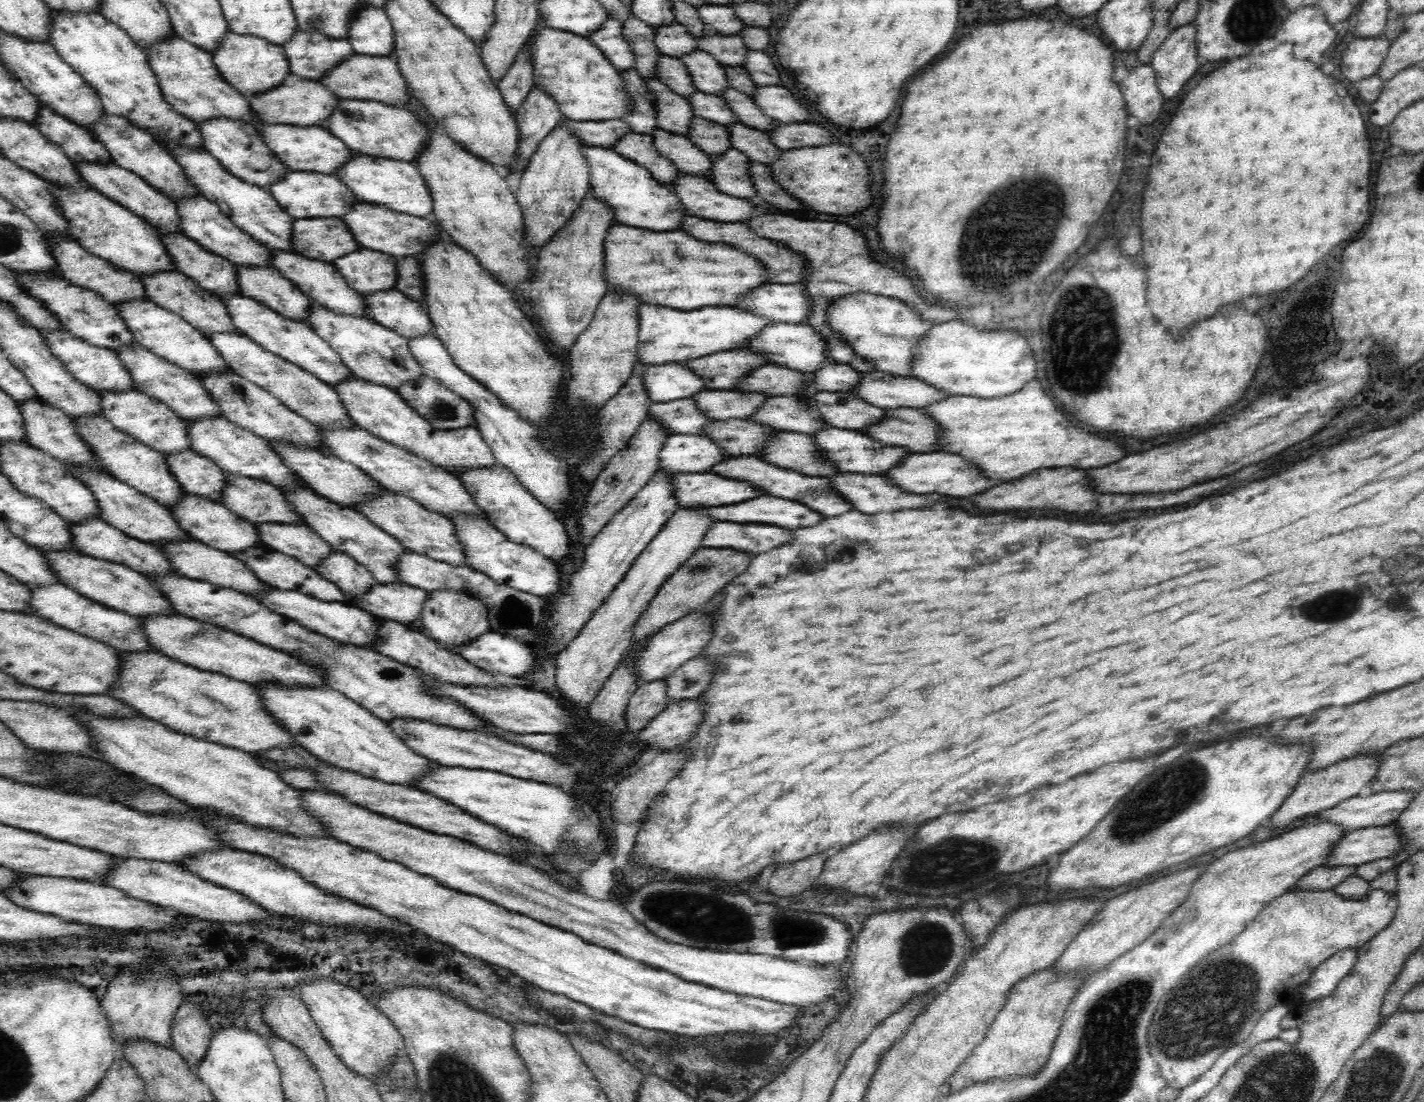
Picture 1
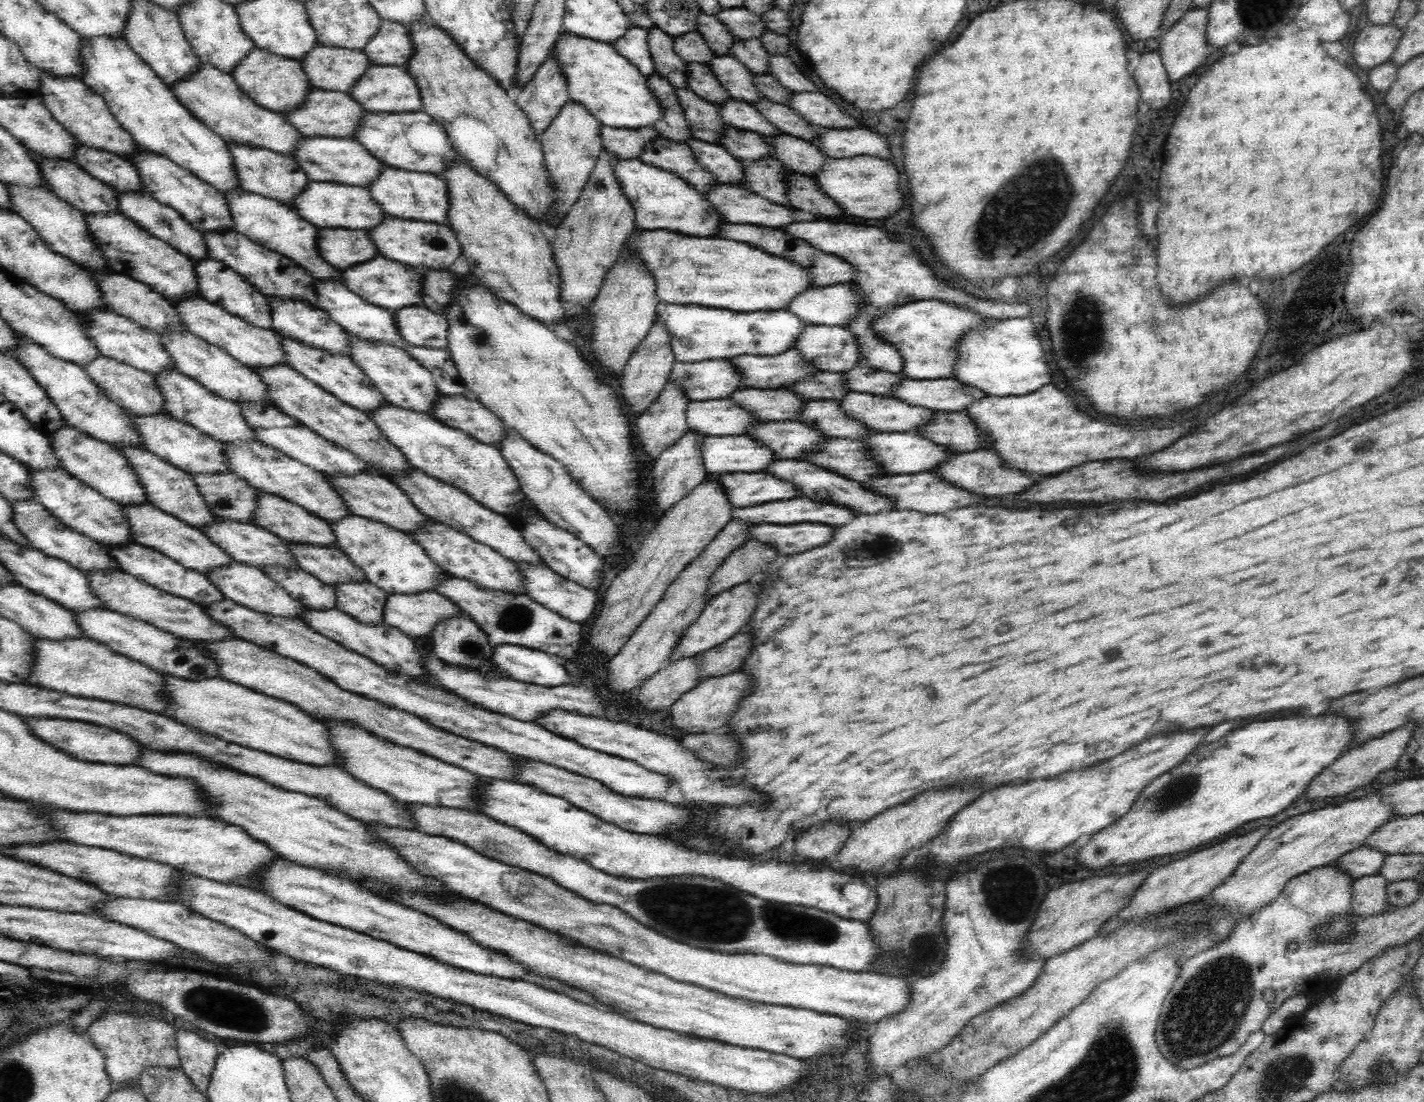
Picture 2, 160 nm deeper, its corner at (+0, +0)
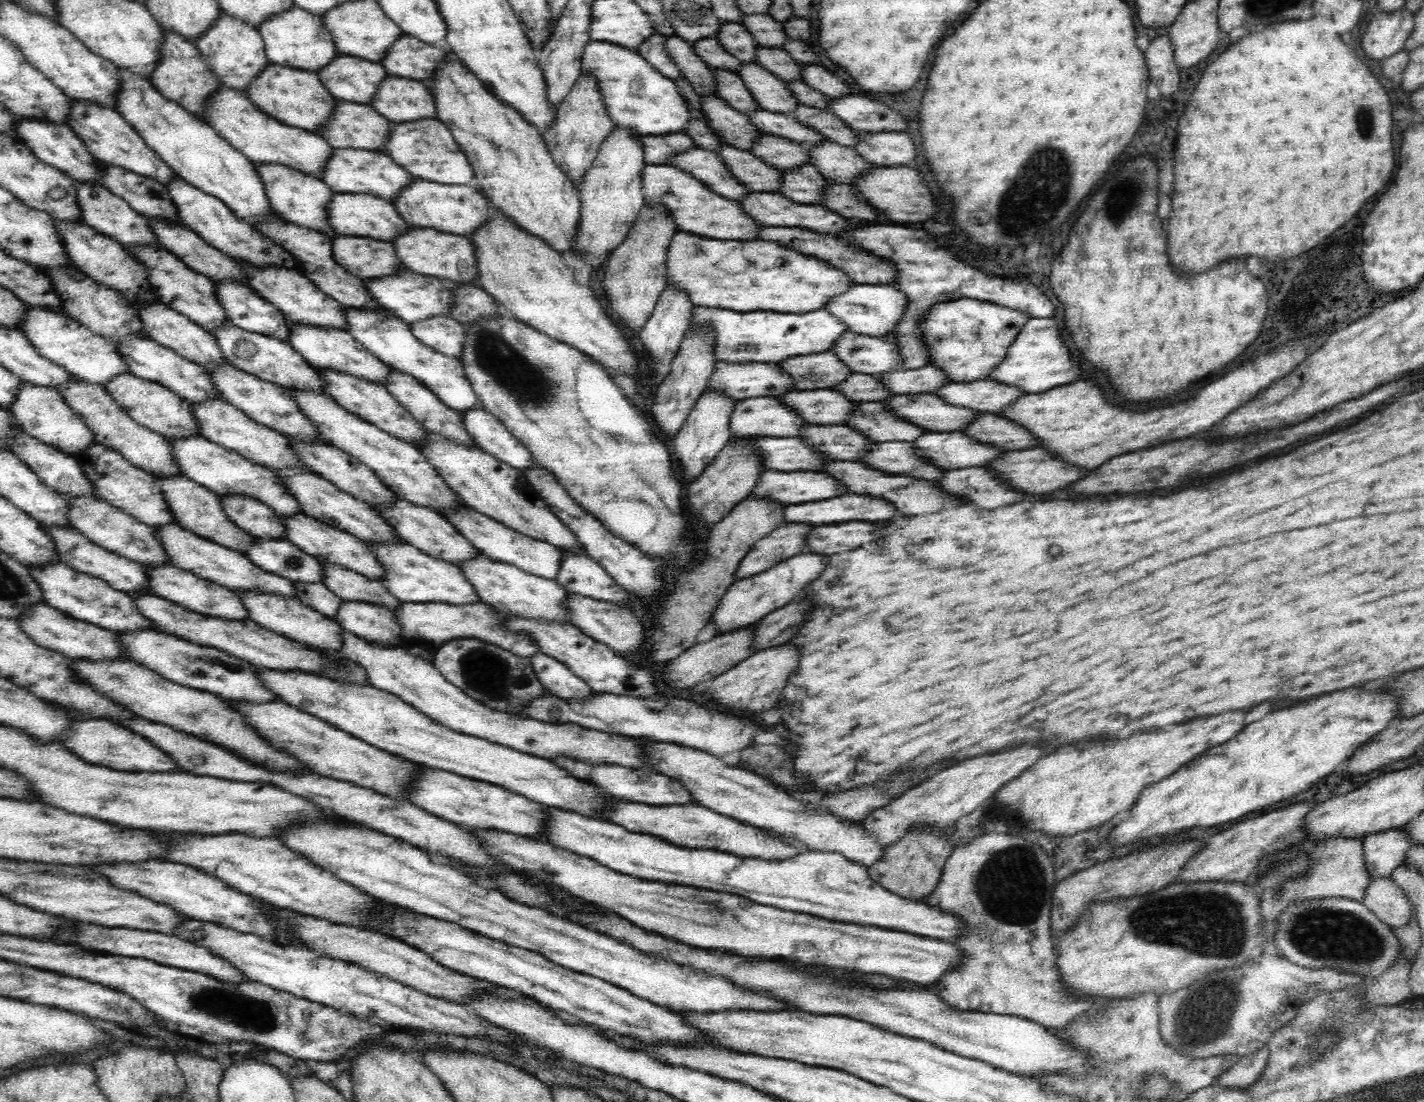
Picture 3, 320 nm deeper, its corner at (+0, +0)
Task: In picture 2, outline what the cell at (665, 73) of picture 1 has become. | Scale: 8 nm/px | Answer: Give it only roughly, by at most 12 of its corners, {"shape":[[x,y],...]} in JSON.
{"shape":[[689,63],[687,88],[718,105],[732,99],[708,64]]}

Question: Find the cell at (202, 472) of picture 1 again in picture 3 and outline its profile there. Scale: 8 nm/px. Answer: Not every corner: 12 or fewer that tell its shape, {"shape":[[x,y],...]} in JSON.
{"shape":[[228,494],[226,516],[255,538],[284,540],[283,519],[245,494]]}

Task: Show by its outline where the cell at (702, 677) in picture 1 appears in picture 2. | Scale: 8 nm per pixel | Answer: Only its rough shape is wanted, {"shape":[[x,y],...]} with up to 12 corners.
{"shape":[[740,631],[700,658],[703,680],[738,670],[752,652]]}

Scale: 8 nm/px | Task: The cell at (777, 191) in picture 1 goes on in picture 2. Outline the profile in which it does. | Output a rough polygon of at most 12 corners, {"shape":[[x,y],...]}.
{"shape":[[811,177],[788,178],[789,207],[827,219],[844,218]]}

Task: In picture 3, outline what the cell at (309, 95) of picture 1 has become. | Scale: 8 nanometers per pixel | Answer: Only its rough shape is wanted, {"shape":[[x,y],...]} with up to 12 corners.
{"shape":[[336,101],[319,134],[332,149],[382,153],[392,124],[371,105]]}

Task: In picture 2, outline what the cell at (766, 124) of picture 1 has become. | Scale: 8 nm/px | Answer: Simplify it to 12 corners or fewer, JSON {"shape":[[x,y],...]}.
{"shape":[[752,104],[784,135],[810,141],[826,132],[785,104]]}

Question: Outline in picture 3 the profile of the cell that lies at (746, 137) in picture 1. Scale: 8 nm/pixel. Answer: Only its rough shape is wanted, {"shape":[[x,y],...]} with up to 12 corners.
{"shape":[[832,141],[808,160],[832,184],[852,185],[872,168],[854,147]]}

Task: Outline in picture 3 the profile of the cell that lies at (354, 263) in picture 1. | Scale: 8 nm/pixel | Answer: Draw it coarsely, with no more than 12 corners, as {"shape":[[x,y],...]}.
{"shape":[[406,269],[366,281],[408,325],[448,316],[455,284]]}

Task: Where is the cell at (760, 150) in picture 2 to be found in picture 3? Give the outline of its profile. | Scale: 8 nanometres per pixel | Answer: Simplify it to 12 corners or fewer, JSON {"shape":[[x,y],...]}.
{"shape":[[762,135],[750,151],[778,171],[811,163],[810,146]]}

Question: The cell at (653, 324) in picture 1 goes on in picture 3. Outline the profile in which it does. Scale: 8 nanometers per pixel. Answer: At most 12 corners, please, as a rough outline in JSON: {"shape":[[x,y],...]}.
{"shape":[[696,307],[725,363],[779,363],[830,351],[850,331],[807,313]]}

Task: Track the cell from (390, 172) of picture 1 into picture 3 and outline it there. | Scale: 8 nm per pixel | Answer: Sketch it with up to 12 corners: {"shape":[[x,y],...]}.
{"shape":[[421,179],[392,203],[413,228],[468,238],[488,220],[472,186]]}

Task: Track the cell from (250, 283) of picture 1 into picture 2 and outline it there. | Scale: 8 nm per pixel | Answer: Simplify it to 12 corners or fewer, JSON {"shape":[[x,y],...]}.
{"shape":[[268,297],[282,337],[350,357],[347,333],[301,298]]}

